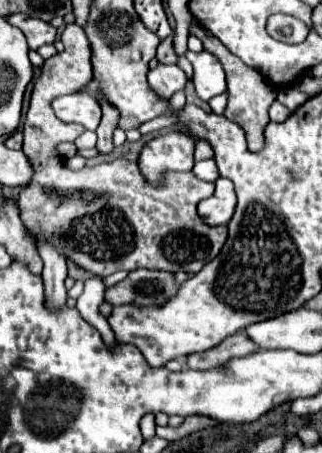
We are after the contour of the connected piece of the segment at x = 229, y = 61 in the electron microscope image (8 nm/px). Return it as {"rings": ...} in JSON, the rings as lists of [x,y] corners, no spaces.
{"rings":[[[191,20],[191,28],[189,28],[191,36],[197,36],[203,42],[203,48],[207,52],[211,52],[213,56],[217,56],[217,60],[223,64],[223,70],[227,74],[227,92],[229,92],[229,102],[227,102],[227,110],[225,110],[225,118],[233,120],[235,124],[239,124],[245,130],[247,142],[251,150],[261,150],[265,146],[263,140],[263,132],[265,132],[265,124],[269,122],[267,110],[269,110],[273,100],[277,96],[276,88],[273,88],[269,82],[265,82],[265,78],[261,76],[261,72],[249,68],[245,62],[237,60],[237,56],[233,56],[213,34],[207,34],[205,28],[199,28],[197,20]]]}

